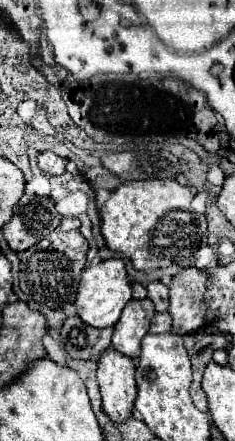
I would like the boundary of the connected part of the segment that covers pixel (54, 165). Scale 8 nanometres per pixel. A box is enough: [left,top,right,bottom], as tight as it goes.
[37,151,65,175]

